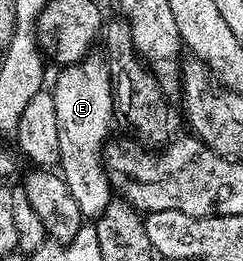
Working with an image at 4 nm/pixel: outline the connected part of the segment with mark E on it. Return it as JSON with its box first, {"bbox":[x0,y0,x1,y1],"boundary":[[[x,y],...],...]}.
{"bbox":[50,54,116,218],"boundary":[[[88,54],[83,60],[58,69],[59,77],[50,89],[53,94],[53,106],[57,106],[57,126],[61,138],[61,154],[59,155],[58,171],[69,186],[69,194],[73,194],[73,202],[81,210],[84,218],[99,217],[113,199],[111,179],[107,177],[105,167],[105,149],[112,135],[111,123],[116,123],[115,95],[111,93],[111,75],[107,69],[106,59],[102,55]]]}

